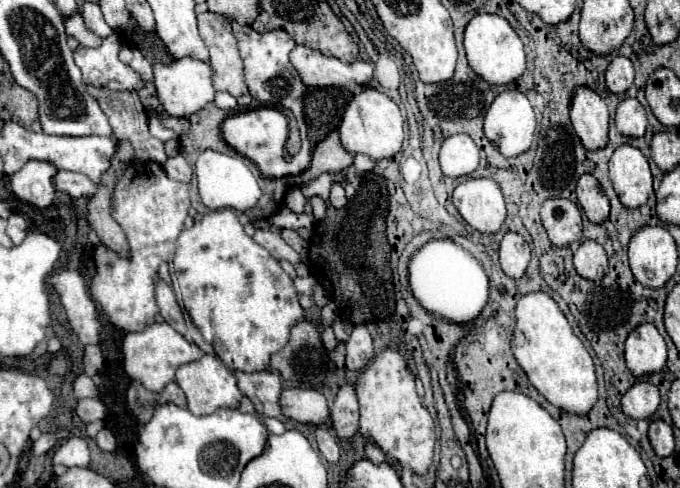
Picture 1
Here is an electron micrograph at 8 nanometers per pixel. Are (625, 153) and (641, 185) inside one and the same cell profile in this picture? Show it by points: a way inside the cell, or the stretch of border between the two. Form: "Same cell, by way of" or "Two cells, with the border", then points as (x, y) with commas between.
Same cell, by way of (642, 184)

